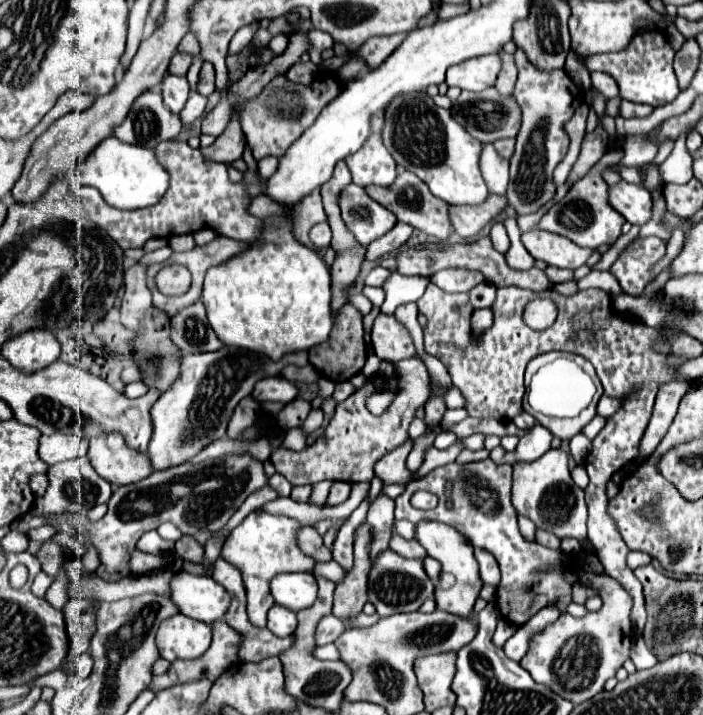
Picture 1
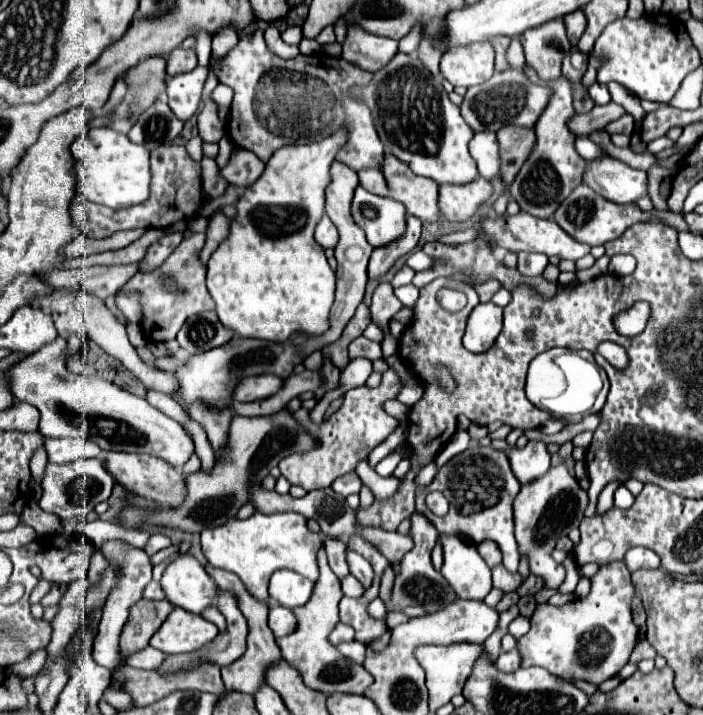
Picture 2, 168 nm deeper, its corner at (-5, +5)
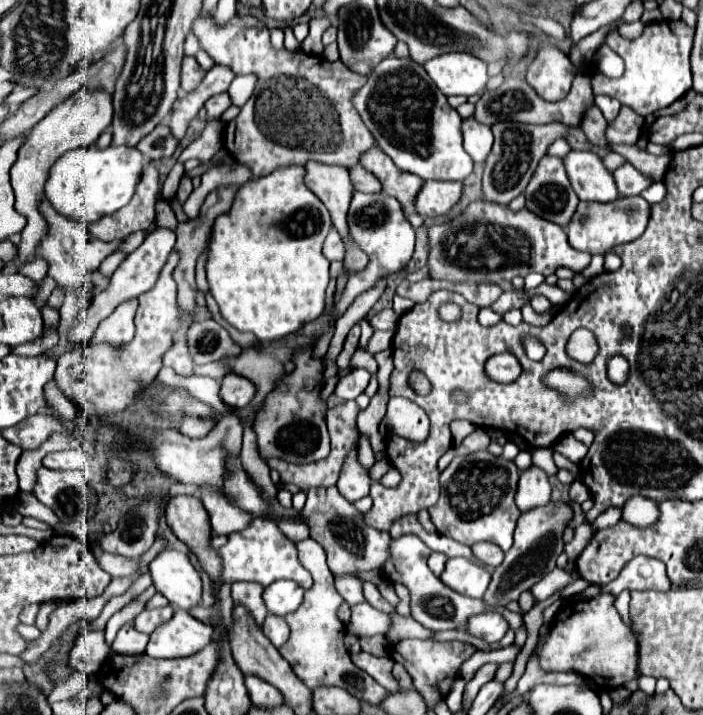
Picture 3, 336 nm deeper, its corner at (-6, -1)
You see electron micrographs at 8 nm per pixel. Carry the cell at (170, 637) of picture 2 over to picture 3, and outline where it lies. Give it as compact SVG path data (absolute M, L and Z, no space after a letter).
M178 609L170 621L154 629L146 653L158 659L188 657L204 649L204 645L212 641L212 633L214 629L210 625L194 619L188 611Z

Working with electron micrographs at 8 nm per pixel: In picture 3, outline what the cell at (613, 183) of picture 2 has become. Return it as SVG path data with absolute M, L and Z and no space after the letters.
M570 151L564 155L564 169L572 189L582 201L614 201L620 193L612 173L606 171L600 157L590 151Z

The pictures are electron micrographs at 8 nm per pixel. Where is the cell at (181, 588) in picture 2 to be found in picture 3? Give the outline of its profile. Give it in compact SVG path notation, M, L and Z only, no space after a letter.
M174 549L160 551L150 563L150 575L156 591L162 593L170 605L188 611L200 603L202 581L188 555Z

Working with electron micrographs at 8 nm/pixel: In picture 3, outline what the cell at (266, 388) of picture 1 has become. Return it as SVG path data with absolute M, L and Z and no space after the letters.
M228 373L224 379L222 379L222 385L220 385L220 397L222 401L232 407L232 409L242 409L246 407L252 397L256 393L256 387L252 381L248 381L246 377L242 375L236 375L236 373Z

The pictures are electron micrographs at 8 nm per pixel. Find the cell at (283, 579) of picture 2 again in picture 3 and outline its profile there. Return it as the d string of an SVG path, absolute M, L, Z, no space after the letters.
M276 581L264 589L264 603L272 615L288 615L296 611L302 603L304 589L294 581Z

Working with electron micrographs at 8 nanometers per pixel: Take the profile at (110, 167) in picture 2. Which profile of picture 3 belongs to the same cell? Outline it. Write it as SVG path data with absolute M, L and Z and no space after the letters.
M96 145L80 147L68 151L62 159L58 159L52 165L44 185L44 195L62 217L78 221L84 227L90 227L102 217L112 215L124 205L128 205L136 191L142 163L144 157L136 147L110 145L104 151Z

